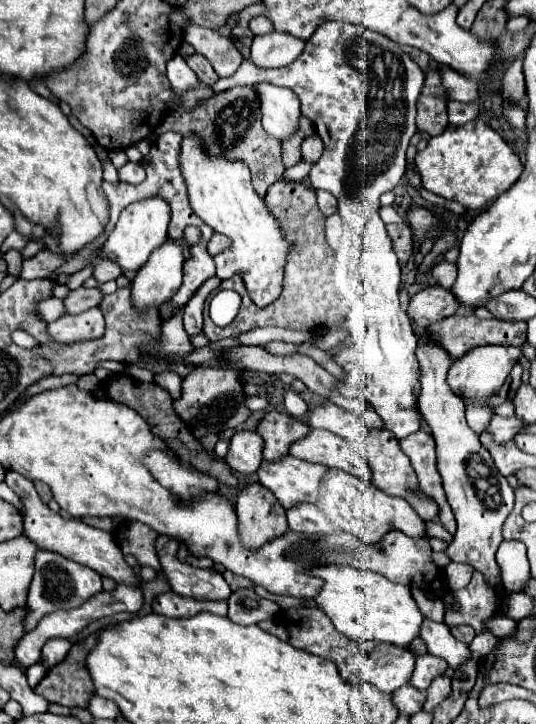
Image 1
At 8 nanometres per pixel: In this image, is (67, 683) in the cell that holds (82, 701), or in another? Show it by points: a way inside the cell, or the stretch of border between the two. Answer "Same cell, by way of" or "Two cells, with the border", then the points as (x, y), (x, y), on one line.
Same cell, by way of (80, 688)

